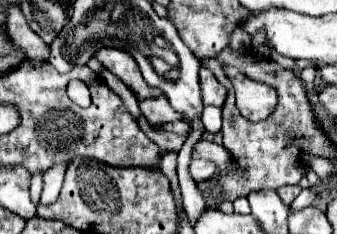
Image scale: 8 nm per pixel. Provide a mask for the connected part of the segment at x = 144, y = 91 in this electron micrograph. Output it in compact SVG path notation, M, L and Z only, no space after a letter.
M101 47L95 55L105 69L109 69L113 75L117 75L131 91L135 91L137 99L149 99L149 97L159 97L161 91L155 87L149 87L135 63L135 59L127 51L117 51L115 47Z

